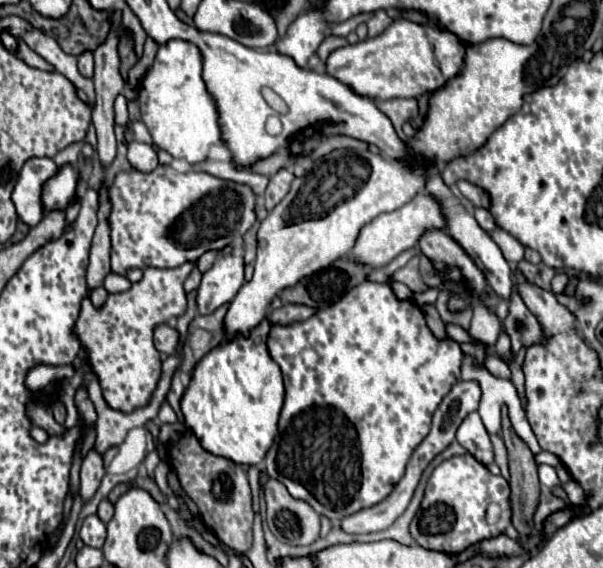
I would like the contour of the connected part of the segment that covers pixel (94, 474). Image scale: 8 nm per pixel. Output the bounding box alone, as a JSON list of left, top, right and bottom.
[81,448,105,502]

